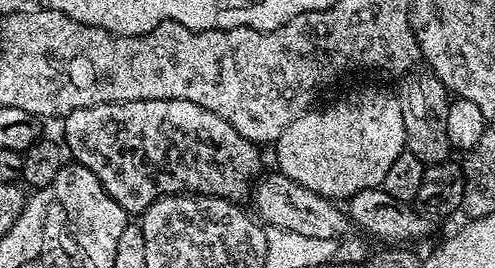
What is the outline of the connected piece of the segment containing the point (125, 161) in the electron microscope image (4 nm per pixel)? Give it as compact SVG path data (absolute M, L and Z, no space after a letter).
M156 99L155 101L127 101L126 103L104 103L94 107L84 107L75 109L71 114L64 116L65 139L64 146L68 154L73 155L80 166L91 169L95 177L105 187L105 192L115 200L130 216L140 216L147 208L156 201L163 198L164 195L207 195L214 199L236 200L236 195L241 195L245 190L250 190L251 184L258 178L257 170L261 167L261 155L258 144L252 143L247 137L243 137L234 127L232 127L223 117L195 105L191 101L179 101L178 99Z

